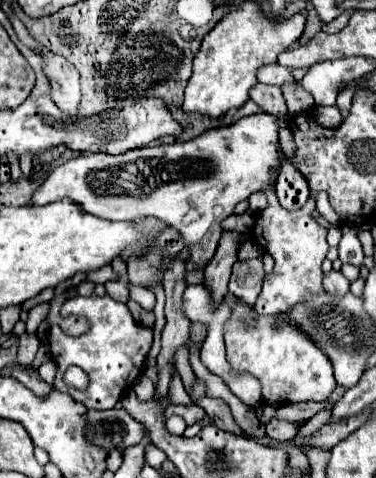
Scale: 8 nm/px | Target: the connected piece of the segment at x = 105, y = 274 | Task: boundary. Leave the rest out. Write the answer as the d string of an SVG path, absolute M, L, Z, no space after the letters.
M102 267L102 269L86 275L86 281L92 281L92 283L106 283L106 281L114 281L114 279L118 279L118 277L112 271L112 267Z

